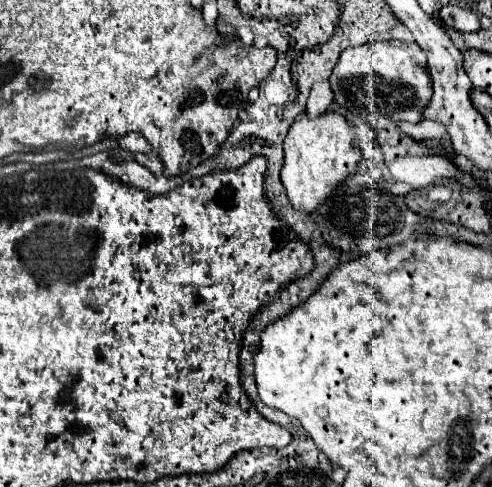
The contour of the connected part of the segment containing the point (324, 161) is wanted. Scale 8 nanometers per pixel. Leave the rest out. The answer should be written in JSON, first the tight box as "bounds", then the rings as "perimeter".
{"bounds":[282,112,362,212],"perimeter":[[[306,112],[298,114],[284,140],[284,166],[282,184],[296,210],[314,212],[338,184],[352,172],[356,172],[362,160],[360,148],[356,148],[356,134],[348,120],[338,112],[324,112],[318,118],[310,118]]]}

